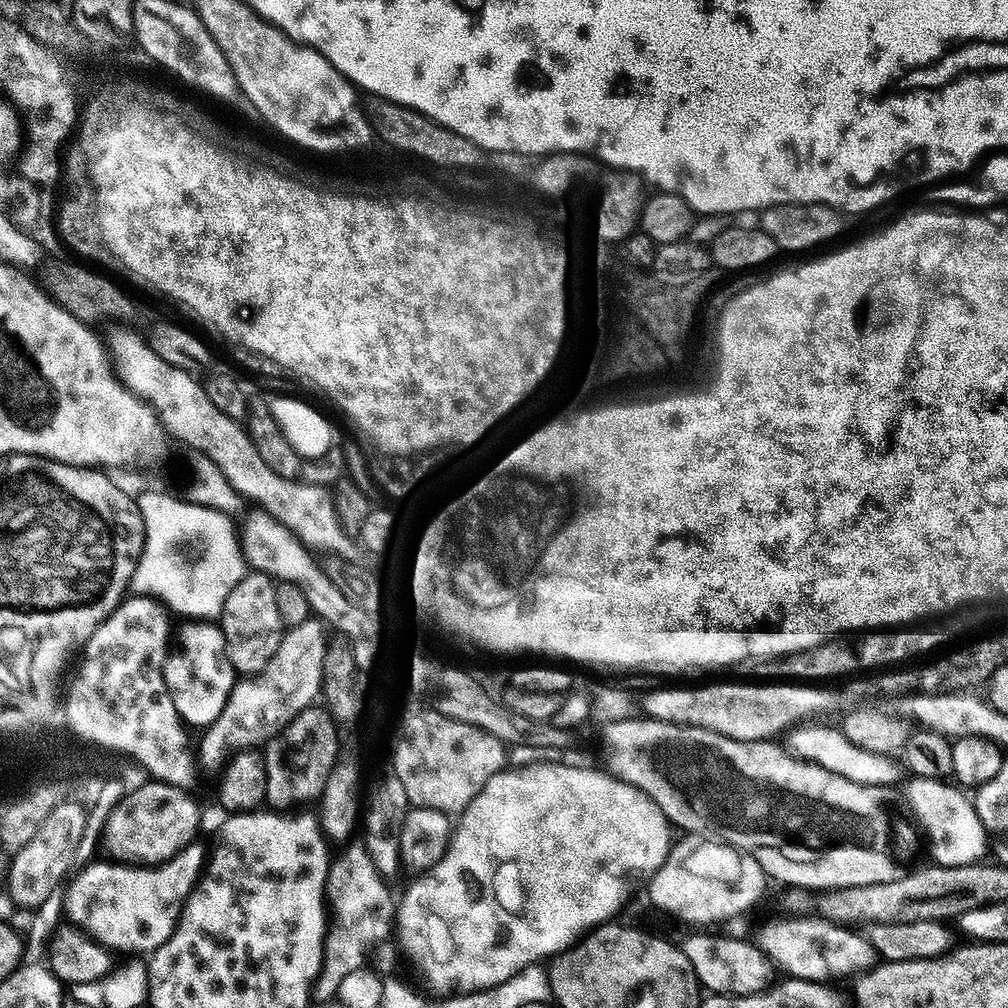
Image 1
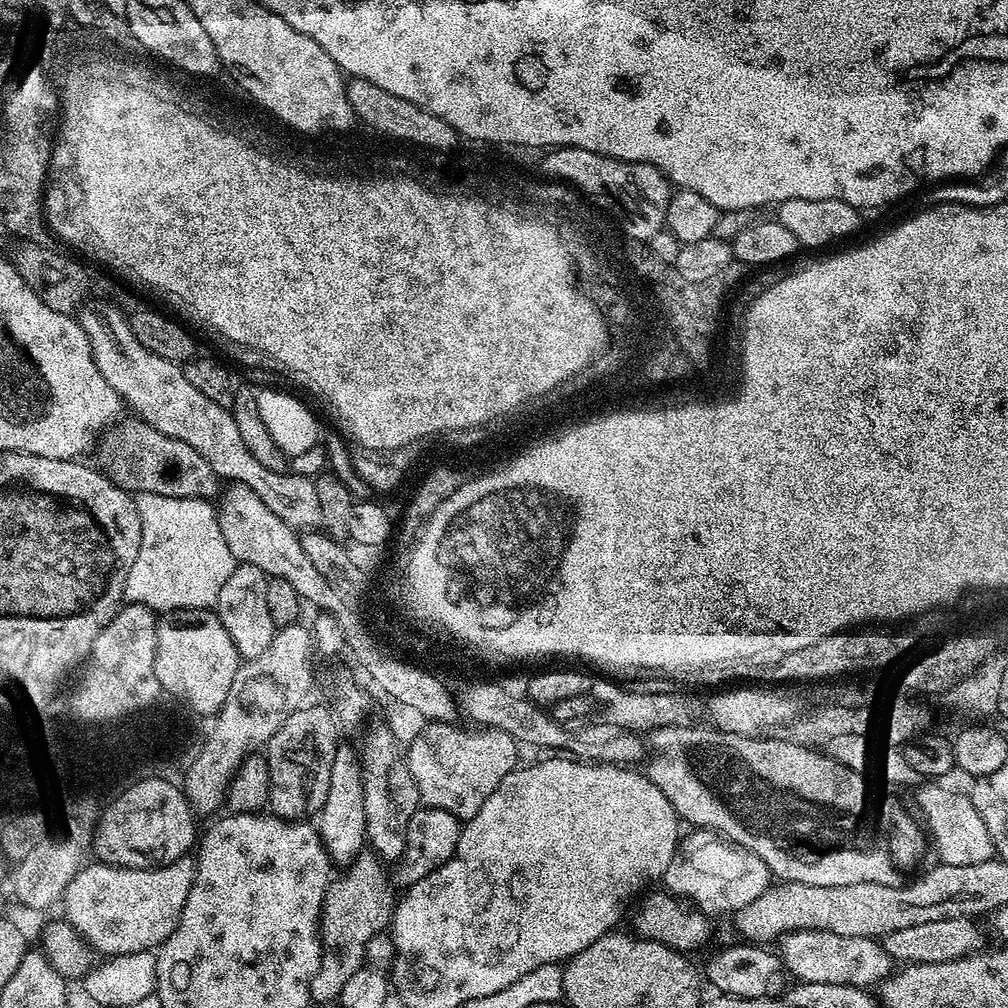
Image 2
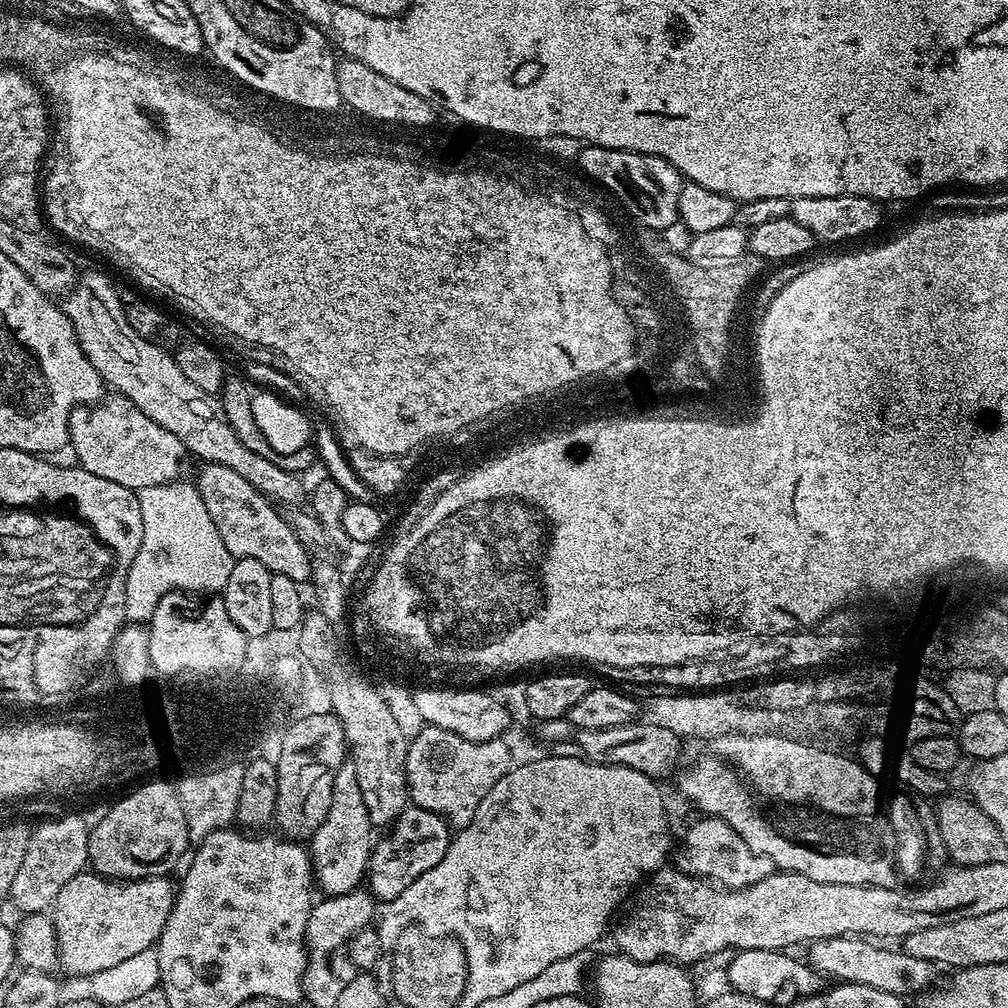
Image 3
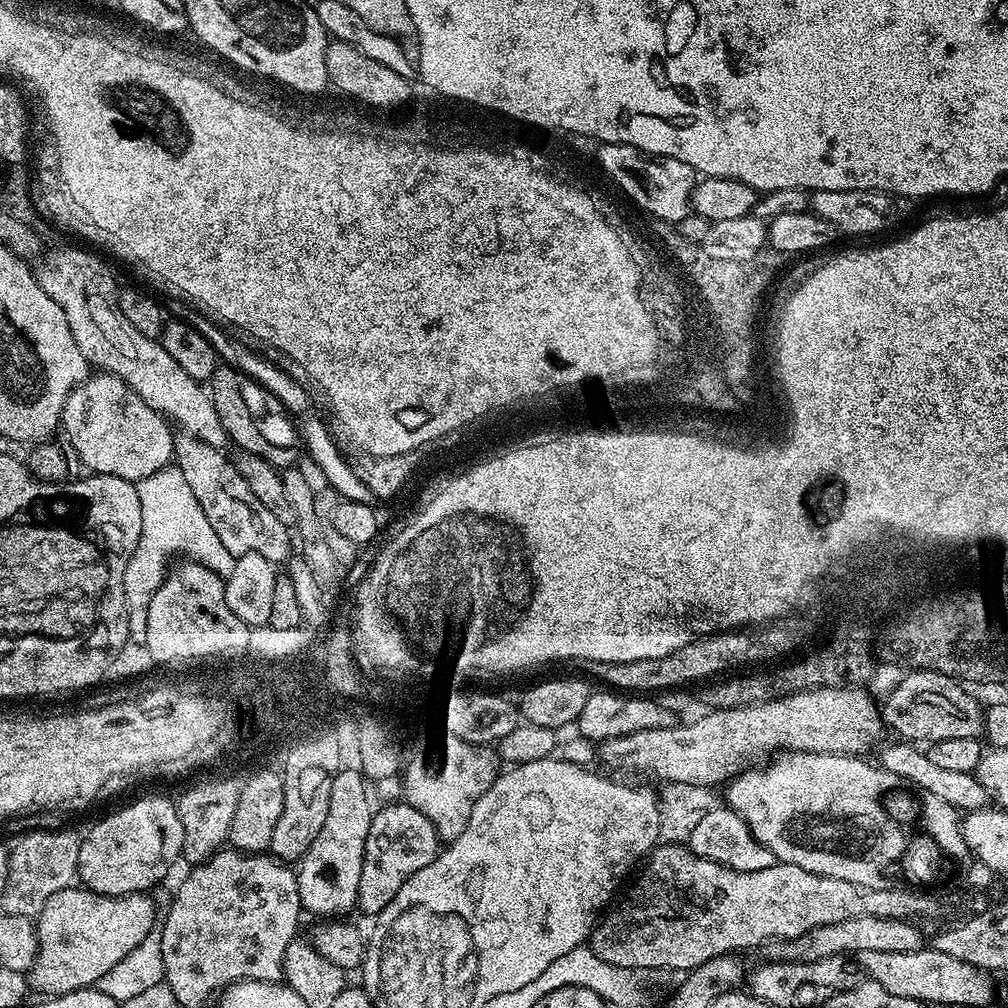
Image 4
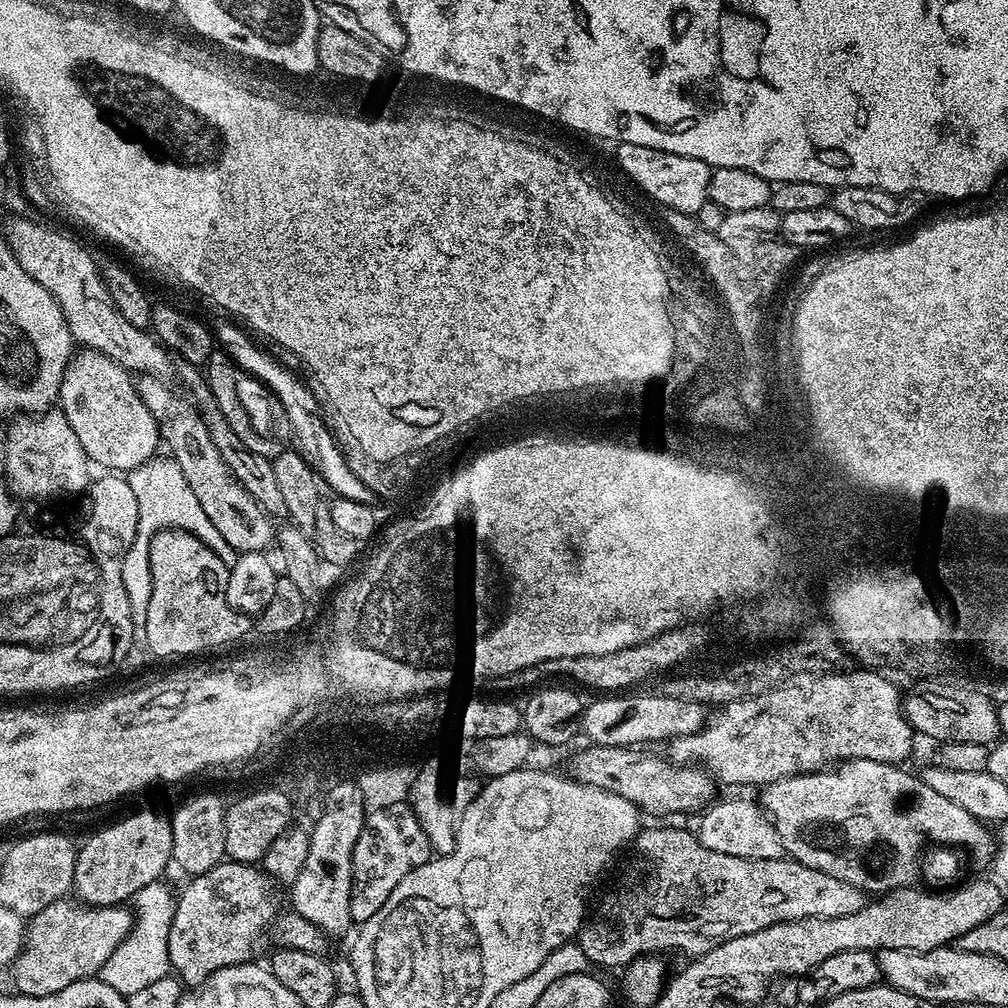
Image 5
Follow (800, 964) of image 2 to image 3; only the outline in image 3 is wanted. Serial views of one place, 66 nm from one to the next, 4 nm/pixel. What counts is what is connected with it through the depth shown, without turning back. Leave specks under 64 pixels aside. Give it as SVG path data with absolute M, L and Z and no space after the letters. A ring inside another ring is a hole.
M855 936L814 940L807 945L806 960L814 970L820 972L821 977L833 976L831 979L836 982L874 986L874 990L887 990L890 994L905 998L911 997L911 992L919 994L937 983L937 965L931 964L926 958L910 958L910 954L899 947L883 948L880 944L883 943Z

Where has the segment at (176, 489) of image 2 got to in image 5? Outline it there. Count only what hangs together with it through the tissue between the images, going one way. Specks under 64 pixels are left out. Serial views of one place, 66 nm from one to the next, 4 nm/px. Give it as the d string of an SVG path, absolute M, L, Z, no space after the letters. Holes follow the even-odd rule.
M81 347L73 351L60 383L58 408L70 422L74 434L78 434L78 442L82 442L89 461L93 465L101 464L104 470L127 474L152 459L161 447L154 414L146 410L133 373L93 348Z

